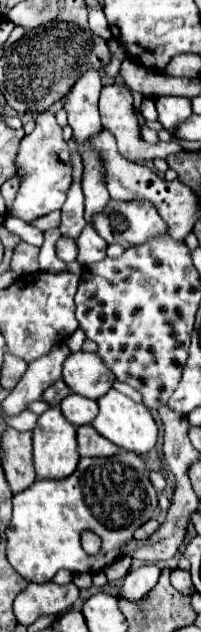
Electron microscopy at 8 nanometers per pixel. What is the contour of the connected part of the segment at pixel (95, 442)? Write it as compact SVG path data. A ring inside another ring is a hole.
M79 426L77 428L77 442L79 442L79 454L81 456L115 456L119 454L119 446L111 444L99 432L95 432L93 426Z

